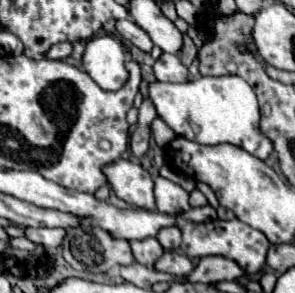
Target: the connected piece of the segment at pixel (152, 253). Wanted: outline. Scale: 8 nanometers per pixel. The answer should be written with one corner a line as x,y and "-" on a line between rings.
154,237
144,239
144,241
130,241
130,245
132,245
134,259
146,267
154,267
156,259
160,259
160,255
164,253
164,249

